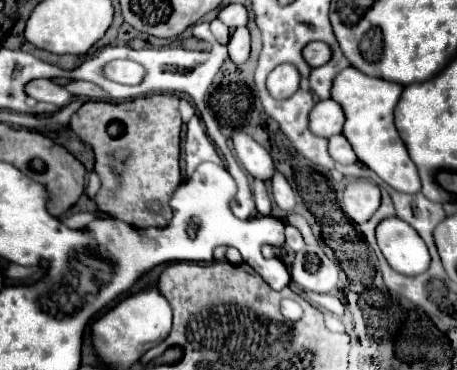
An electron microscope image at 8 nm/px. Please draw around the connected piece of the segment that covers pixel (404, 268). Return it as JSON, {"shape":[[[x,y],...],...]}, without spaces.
{"shape":[[[399,217],[383,219],[377,229],[377,245],[387,263],[403,275],[419,275],[429,267],[429,251],[419,233]]]}

